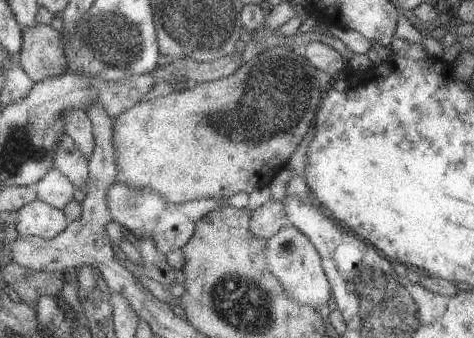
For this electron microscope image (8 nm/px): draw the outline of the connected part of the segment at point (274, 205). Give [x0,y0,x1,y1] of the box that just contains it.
[250,200,287,239]

